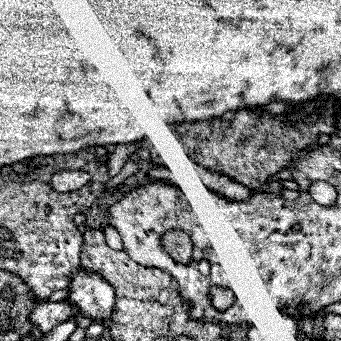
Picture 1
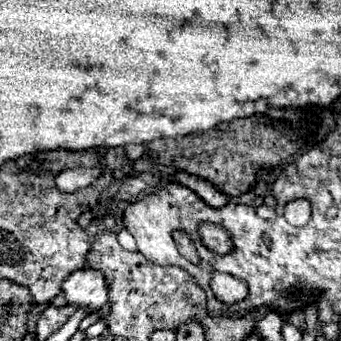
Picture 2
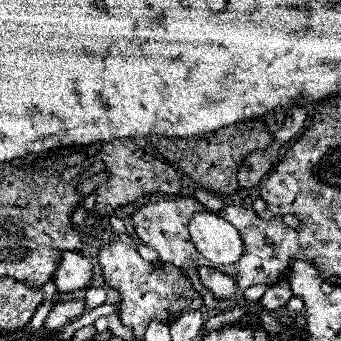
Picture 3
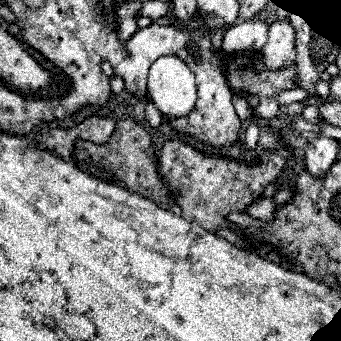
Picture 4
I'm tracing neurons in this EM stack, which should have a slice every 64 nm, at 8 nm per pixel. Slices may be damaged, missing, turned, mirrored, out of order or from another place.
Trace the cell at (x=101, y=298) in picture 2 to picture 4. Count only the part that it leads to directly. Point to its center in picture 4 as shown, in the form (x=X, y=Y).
(x=321, y=152)

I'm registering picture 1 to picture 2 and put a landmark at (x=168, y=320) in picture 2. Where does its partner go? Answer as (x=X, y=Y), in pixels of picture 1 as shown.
(x=163, y=324)

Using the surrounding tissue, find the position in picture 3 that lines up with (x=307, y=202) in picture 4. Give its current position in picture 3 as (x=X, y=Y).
(x=48, y=222)

